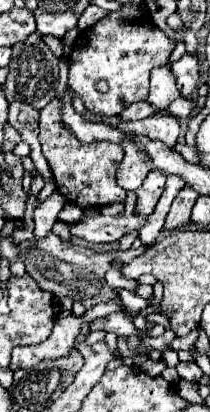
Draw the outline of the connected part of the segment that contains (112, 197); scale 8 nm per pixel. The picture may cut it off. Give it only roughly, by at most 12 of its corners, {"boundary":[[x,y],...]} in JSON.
{"boundary":[[61,102],[39,118],[57,192],[79,208],[125,200],[115,170],[123,148],[79,142],[59,124]]}

